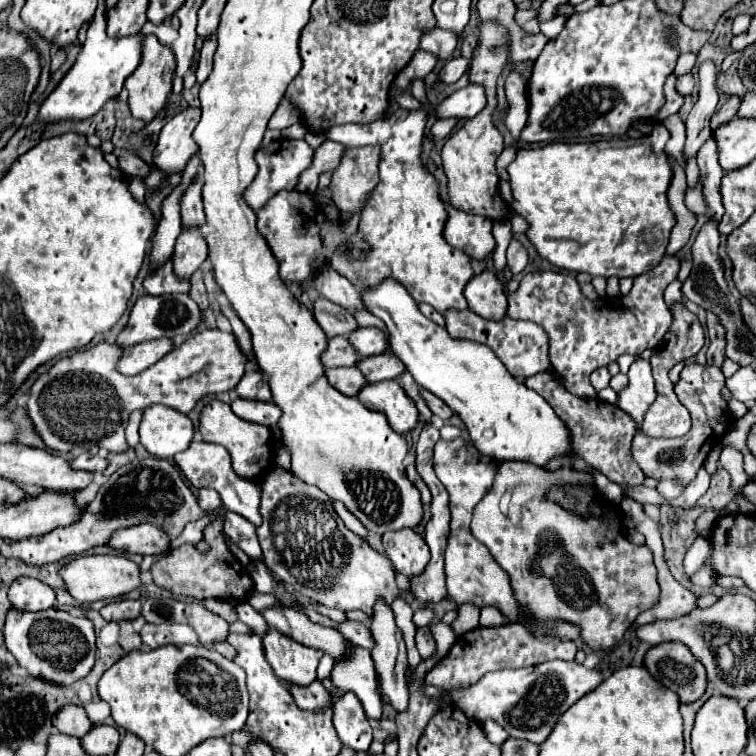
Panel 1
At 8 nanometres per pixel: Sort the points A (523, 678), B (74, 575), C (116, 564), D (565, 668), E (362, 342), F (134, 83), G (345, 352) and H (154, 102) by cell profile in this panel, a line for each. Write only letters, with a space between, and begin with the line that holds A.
A D
B C
E
F H
G

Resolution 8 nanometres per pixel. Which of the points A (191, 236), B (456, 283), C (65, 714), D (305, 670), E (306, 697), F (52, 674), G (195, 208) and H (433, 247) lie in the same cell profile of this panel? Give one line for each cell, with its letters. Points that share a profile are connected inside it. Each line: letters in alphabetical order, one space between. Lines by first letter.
A
B H
C
D
E
F
G

